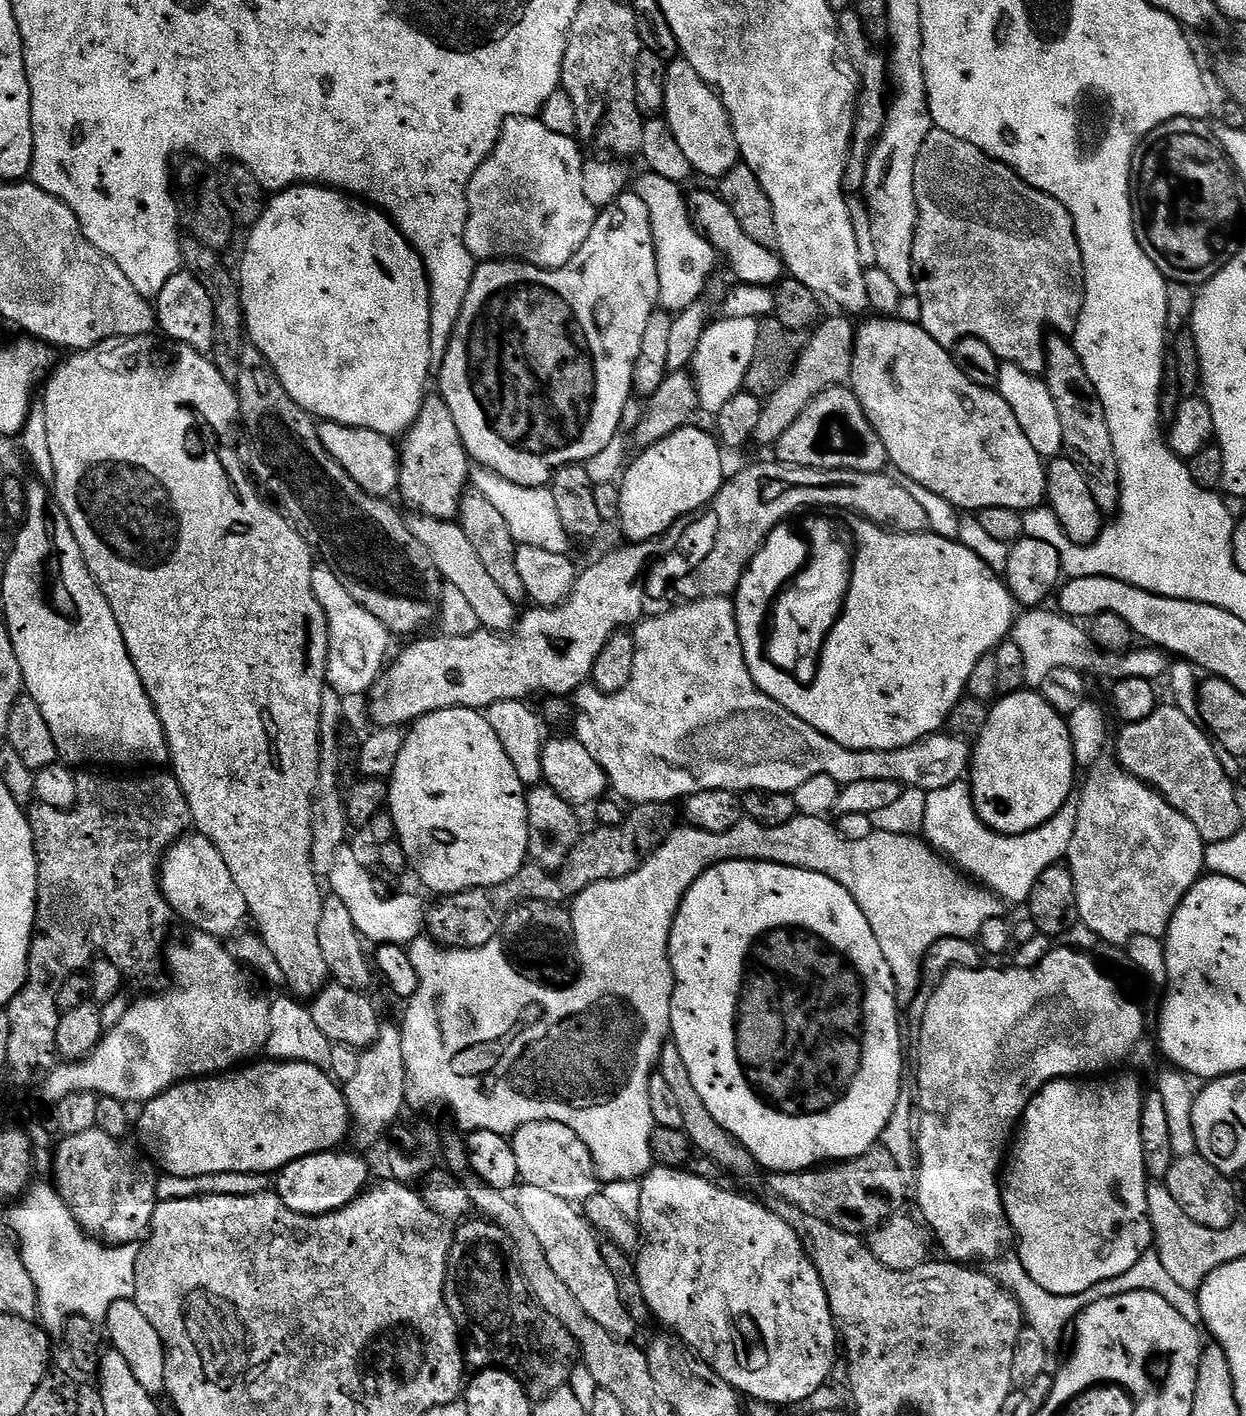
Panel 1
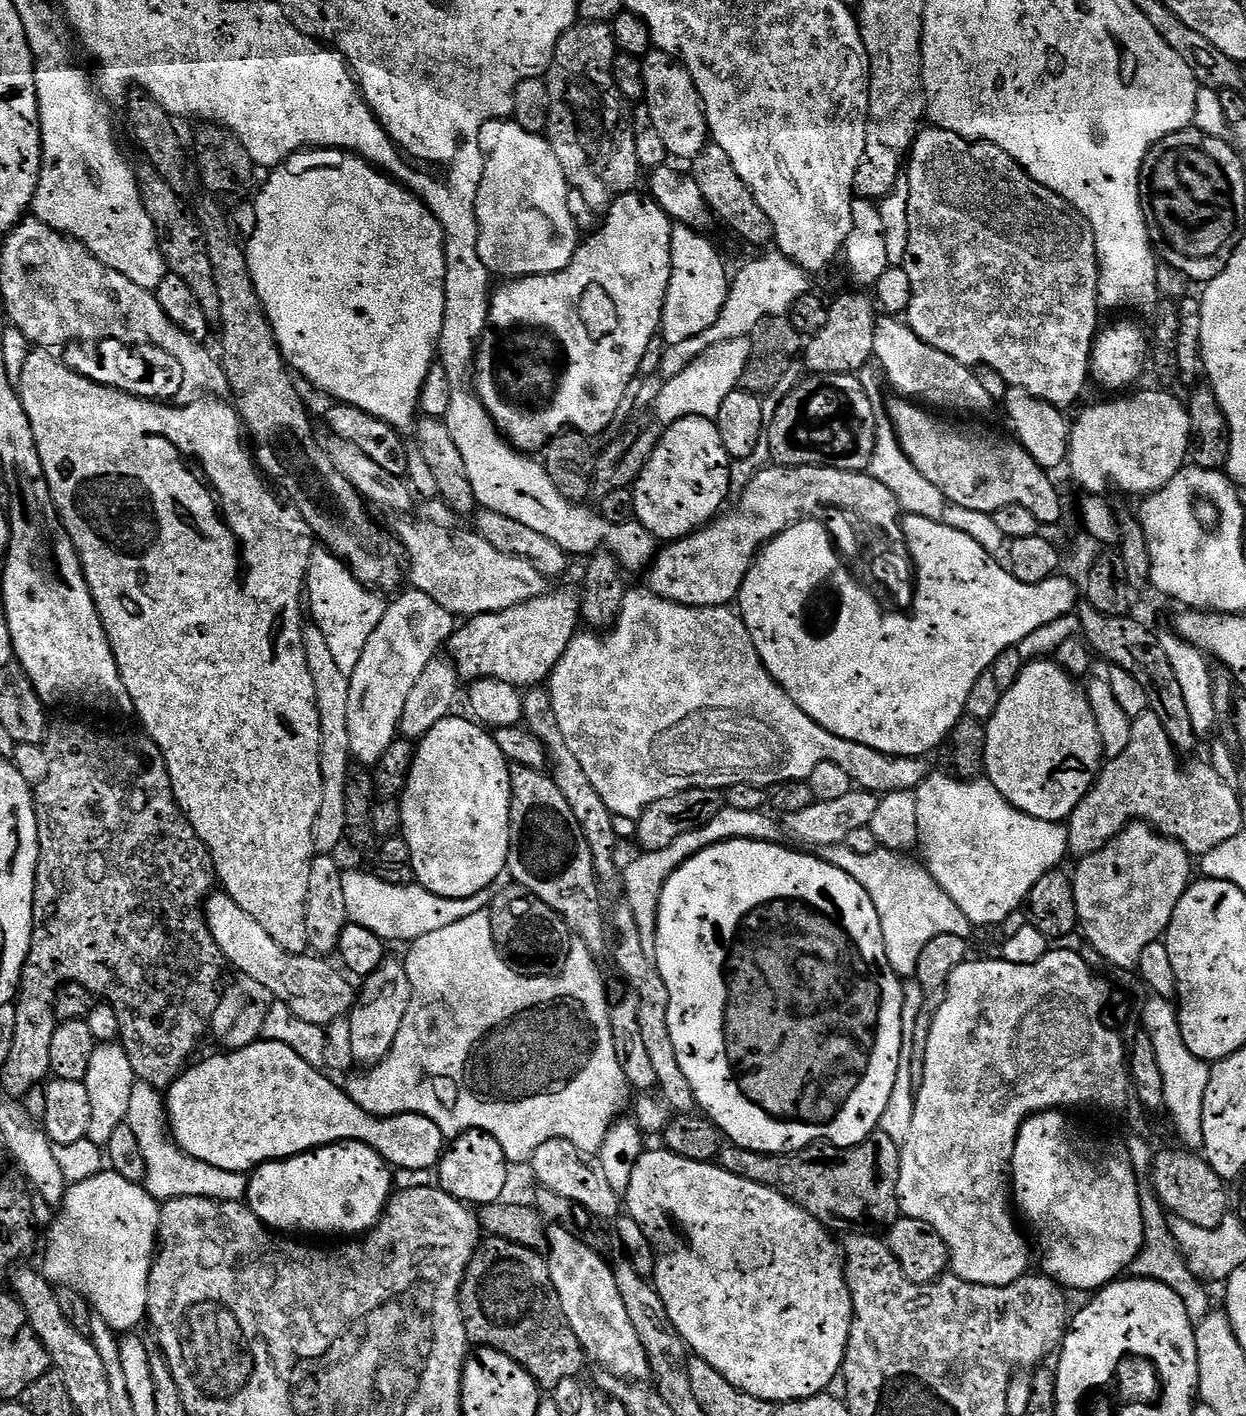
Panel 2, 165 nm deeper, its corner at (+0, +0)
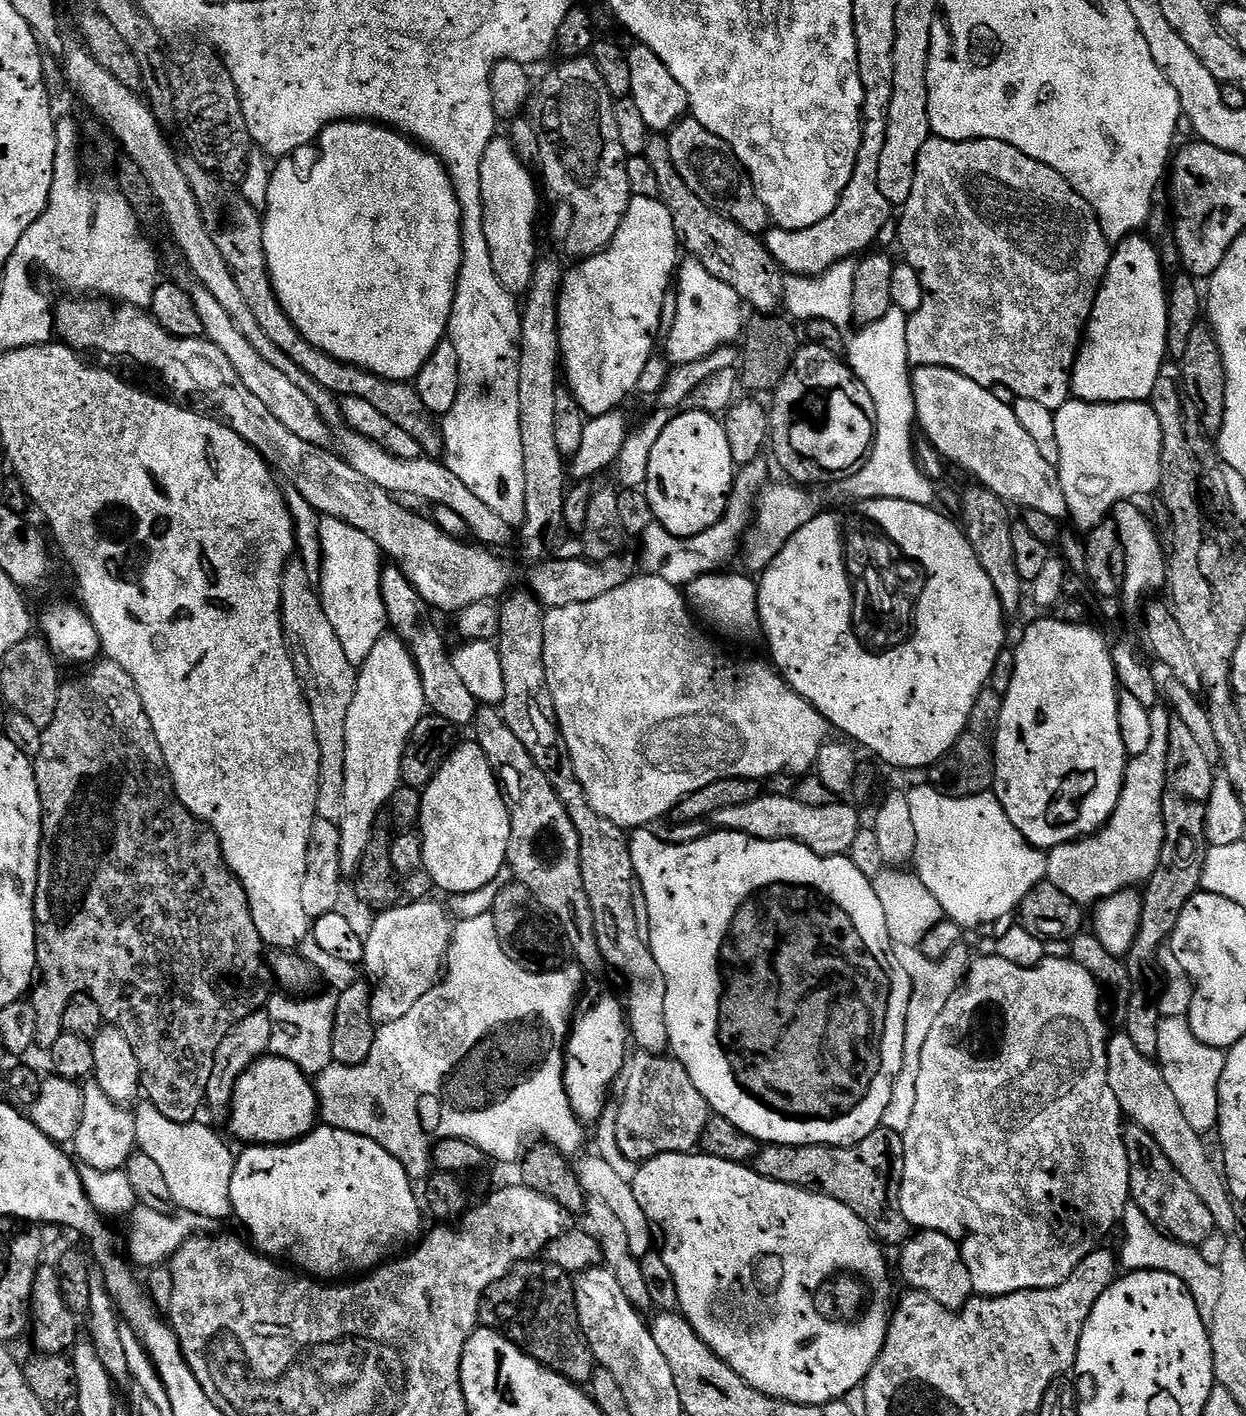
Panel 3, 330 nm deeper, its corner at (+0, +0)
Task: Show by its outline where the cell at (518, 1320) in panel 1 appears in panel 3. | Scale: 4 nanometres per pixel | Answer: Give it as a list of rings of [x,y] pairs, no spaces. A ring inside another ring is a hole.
[[[543,1258],[521,1260],[488,1287],[480,1303],[480,1324],[500,1332],[530,1358],[565,1376],[571,1384],[587,1385],[598,1367],[580,1329],[573,1277]]]

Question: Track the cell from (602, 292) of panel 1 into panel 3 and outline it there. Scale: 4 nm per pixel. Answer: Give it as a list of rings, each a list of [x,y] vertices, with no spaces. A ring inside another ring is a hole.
[[[633,196],[618,226],[618,234],[607,248],[581,259],[577,268],[568,268],[560,285],[560,355],[562,372],[568,375],[567,391],[578,402],[585,417],[615,412],[631,392],[635,393],[646,362],[658,344],[662,300],[674,284],[682,247],[676,240],[667,206],[659,198]]]

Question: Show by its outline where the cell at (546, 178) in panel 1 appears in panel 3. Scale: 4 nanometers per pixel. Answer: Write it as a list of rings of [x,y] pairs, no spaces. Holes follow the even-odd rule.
[[[494,138],[482,154],[482,202],[484,203],[484,229],[490,246],[490,259],[494,261],[494,274],[513,294],[527,293],[532,281],[536,253],[536,215],[540,204],[536,184],[528,173],[529,165],[516,154],[507,139]]]

